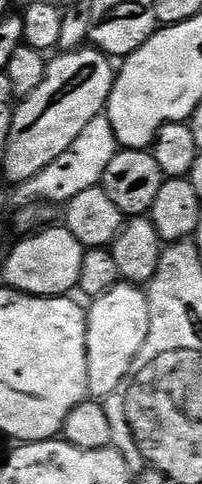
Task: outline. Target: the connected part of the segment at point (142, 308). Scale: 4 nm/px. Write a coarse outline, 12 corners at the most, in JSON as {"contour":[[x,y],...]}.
{"contour":[[121,282],[87,308],[88,393],[123,387],[149,334],[146,291]]}

